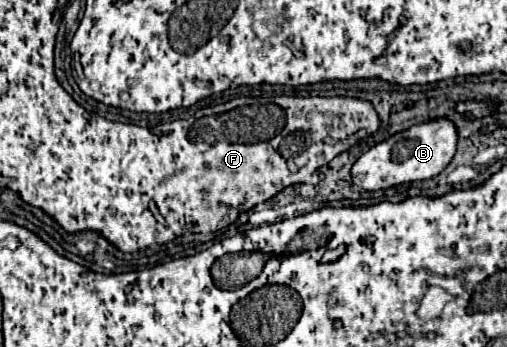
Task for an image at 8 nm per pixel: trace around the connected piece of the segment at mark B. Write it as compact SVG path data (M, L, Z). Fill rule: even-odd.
M435 118L429 122L415 124L403 132L389 136L387 140L369 148L361 158L353 164L351 176L353 184L363 190L383 190L389 186L397 186L403 182L427 180L445 170L451 162L457 146L457 128L449 118Z

